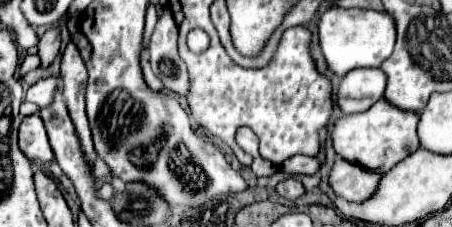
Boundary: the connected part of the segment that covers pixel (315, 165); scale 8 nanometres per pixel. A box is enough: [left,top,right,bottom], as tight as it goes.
[281,156,321,176]

